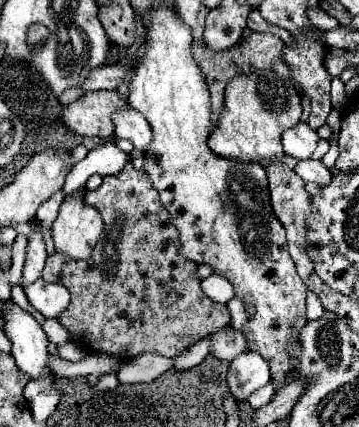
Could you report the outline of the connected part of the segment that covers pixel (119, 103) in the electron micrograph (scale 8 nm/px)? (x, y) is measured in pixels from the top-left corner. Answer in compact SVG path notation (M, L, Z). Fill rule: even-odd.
M116 90L112 92L86 92L78 102L72 102L62 108L62 122L76 134L80 136L100 136L108 138L114 134L114 124L112 124L112 114L116 108L126 106L126 98L118 96Z

